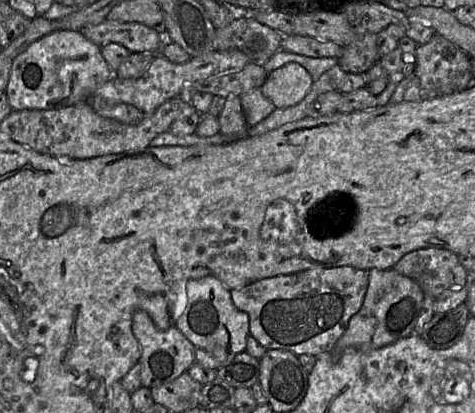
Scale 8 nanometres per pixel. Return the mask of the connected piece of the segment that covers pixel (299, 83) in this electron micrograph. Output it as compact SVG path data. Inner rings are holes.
M290 62L269 73L261 91L275 108L281 109L301 102L312 84L310 73L300 64Z

